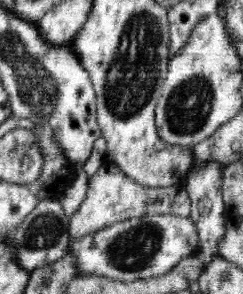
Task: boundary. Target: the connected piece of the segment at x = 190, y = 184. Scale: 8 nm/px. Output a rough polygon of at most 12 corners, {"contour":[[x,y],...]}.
{"contour":[[201,164],[183,186],[197,227],[197,259],[220,257],[225,234],[224,172]]}

